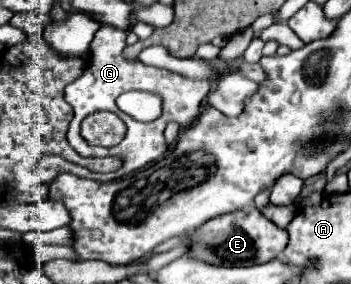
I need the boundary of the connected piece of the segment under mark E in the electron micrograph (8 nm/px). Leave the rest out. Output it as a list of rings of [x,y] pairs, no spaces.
[[[236,210],[232,214],[216,216],[200,226],[192,238],[190,254],[216,266],[252,266],[270,262],[272,258],[280,256],[286,244],[286,230],[264,218],[262,212],[256,210],[256,214],[246,214],[242,210]]]

